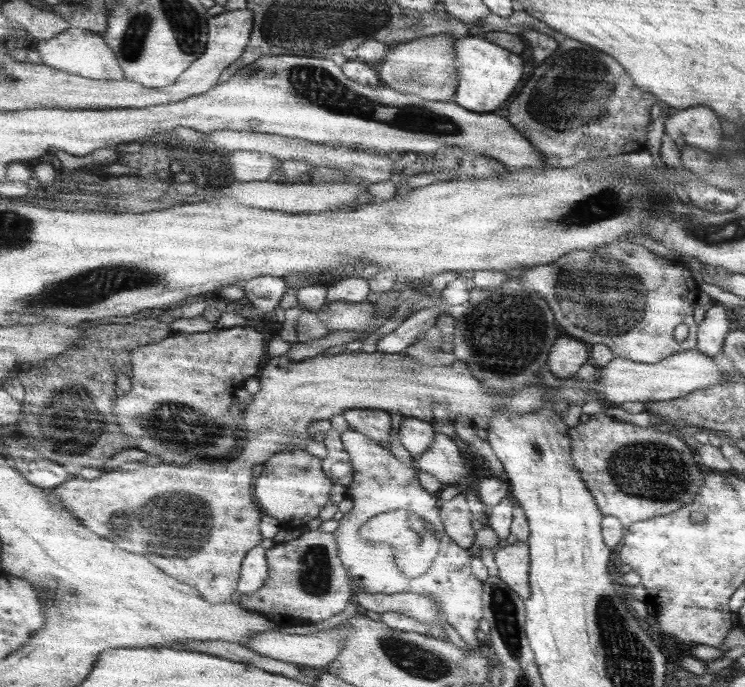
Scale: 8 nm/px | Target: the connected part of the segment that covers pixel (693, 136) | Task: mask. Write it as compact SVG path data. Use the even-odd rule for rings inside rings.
M691 106L677 110L665 120L665 134L675 140L681 138L685 146L693 146L705 152L719 148L719 134L721 124L711 108L705 106Z

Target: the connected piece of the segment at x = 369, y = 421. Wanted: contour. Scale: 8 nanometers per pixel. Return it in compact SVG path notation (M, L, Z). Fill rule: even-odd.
M353 410L343 414L355 432L367 434L369 438L377 440L381 446L389 446L389 438L393 434L391 428L391 414L379 410Z

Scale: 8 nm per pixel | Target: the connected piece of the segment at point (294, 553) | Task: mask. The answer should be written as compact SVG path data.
M321 530L307 532L299 540L291 540L287 544L275 544L269 550L269 580L265 586L249 596L241 598L241 608L243 610L253 610L269 620L273 620L279 628L283 626L309 626L309 624L319 624L323 620L329 620L343 612L353 596L353 586L351 586L351 574L347 568L343 568L341 560L341 550L337 544L335 534L325 534Z

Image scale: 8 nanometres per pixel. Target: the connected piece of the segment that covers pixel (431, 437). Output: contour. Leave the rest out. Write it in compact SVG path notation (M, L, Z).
M403 418L397 434L399 434L403 446L415 458L419 458L425 452L431 452L439 432L435 430L433 422L425 422L425 420L419 420L419 418Z

